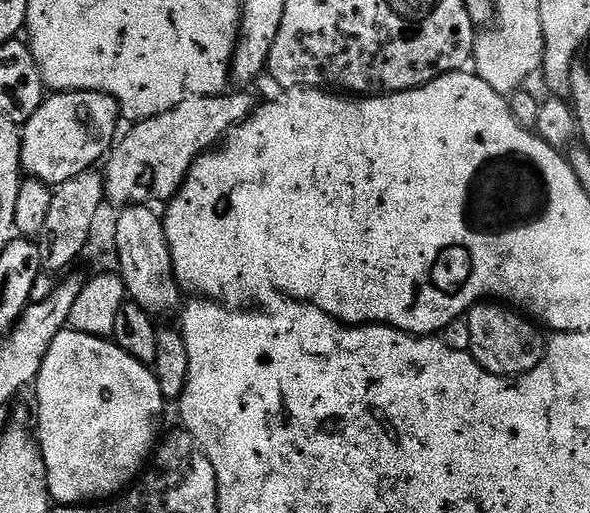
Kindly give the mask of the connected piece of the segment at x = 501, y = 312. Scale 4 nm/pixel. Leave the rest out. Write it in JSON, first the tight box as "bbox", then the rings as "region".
{"bbox":[465,302,536,378],"region":[[[480,302],[467,309],[465,319],[468,324],[466,347],[485,371],[495,376],[518,378],[535,367],[536,325],[526,315],[499,302]]]}

